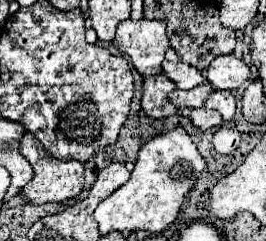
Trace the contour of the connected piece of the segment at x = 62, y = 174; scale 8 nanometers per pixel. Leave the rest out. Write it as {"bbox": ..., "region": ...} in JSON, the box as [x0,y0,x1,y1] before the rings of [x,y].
{"bbox":[20,133,84,203],"region":[[[26,133],[20,141],[20,151],[28,159],[28,163],[34,169],[32,181],[20,191],[20,195],[28,203],[52,203],[52,201],[66,201],[76,197],[82,191],[82,173],[84,165],[80,161],[58,161],[38,139],[32,137],[32,133]]]}

